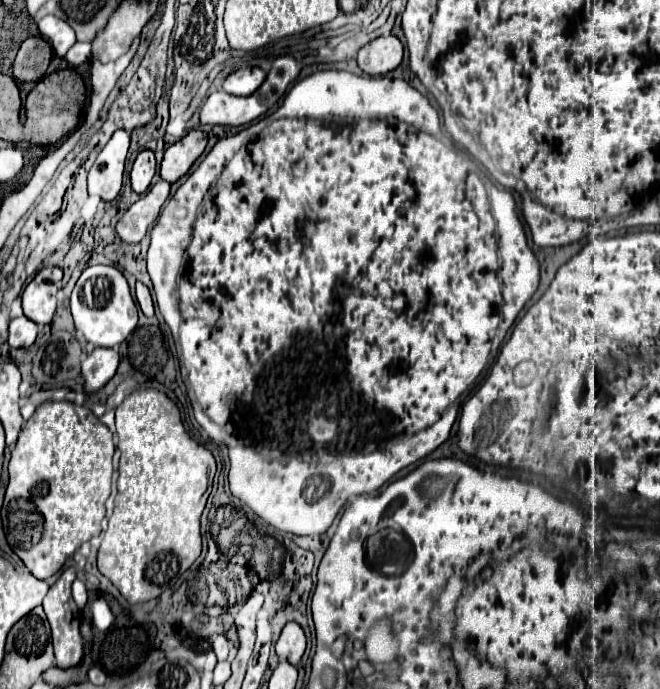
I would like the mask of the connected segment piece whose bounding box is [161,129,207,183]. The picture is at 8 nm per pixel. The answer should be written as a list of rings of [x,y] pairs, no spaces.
[[[189,131],[181,141],[173,143],[161,161],[161,177],[169,183],[175,183],[181,179],[191,165],[199,159],[199,155],[205,151],[207,135],[203,131]]]

